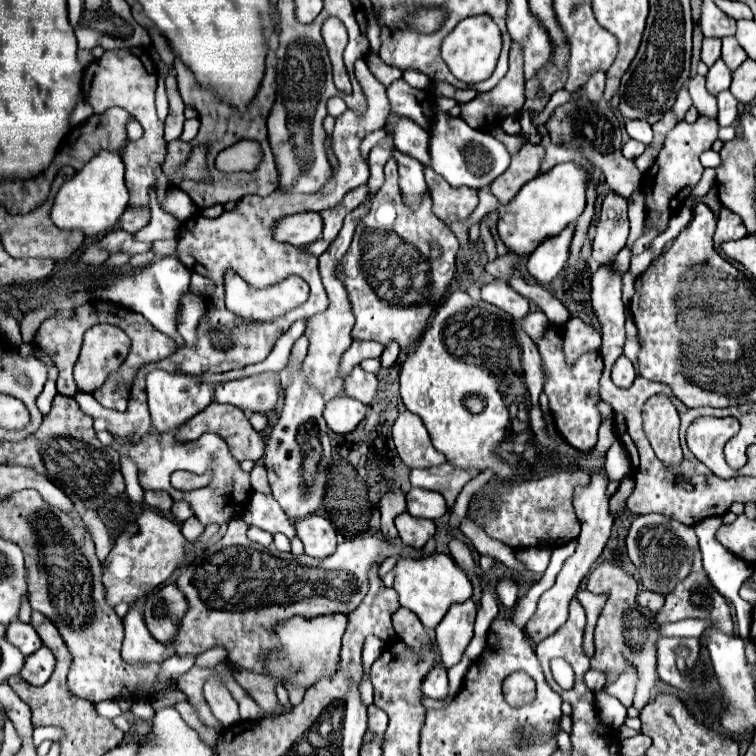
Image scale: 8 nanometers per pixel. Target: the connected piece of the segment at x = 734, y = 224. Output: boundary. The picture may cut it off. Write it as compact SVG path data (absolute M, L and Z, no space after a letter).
M722 208L720 216L718 216L716 234L714 234L714 244L720 246L722 242L728 242L728 240L740 240L746 234L748 232L746 232L740 216L736 216L734 212L730 212L728 208Z

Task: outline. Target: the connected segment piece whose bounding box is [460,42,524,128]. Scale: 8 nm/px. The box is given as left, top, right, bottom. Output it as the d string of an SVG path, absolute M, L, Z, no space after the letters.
M512 42L508 74L500 80L500 84L496 84L492 92L478 94L472 102L460 104L460 118L471 128L482 128L520 112L520 104L524 104L524 72L520 46Z

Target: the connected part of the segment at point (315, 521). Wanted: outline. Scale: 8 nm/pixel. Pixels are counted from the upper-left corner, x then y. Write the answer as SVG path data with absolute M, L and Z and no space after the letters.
M312 514L294 522L298 538L304 542L304 552L314 558L330 556L336 550L336 530L324 516Z

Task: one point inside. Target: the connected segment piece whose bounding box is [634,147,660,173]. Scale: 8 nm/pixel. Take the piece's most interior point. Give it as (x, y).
(647, 159)

